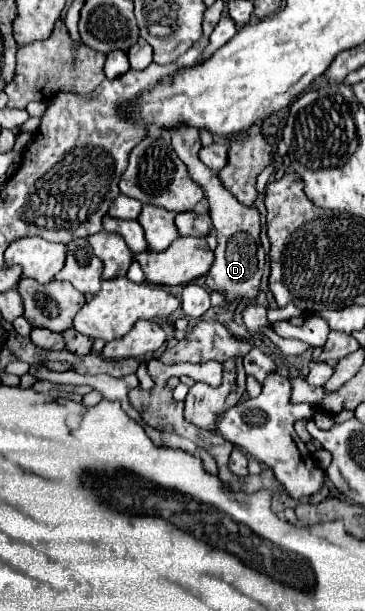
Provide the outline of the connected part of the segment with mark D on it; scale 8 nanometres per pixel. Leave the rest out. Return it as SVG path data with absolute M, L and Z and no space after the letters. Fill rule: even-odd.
M162 130L162 138L168 140L174 148L174 152L178 154L178 158L186 164L190 178L200 184L200 188L206 194L206 200L210 204L210 218L214 224L214 232L218 238L218 246L214 250L214 264L206 274L206 288L212 292L224 292L226 304L232 304L234 300L242 300L242 302L256 302L258 292L260 292L260 282L262 282L262 274L264 274L264 264L258 258L258 250L260 250L260 212L256 206L244 206L240 204L234 194L220 182L218 172L210 170L208 166L204 166L198 158L198 148L196 144L200 144L200 134L198 130L170 130L170 134L166 134Z

